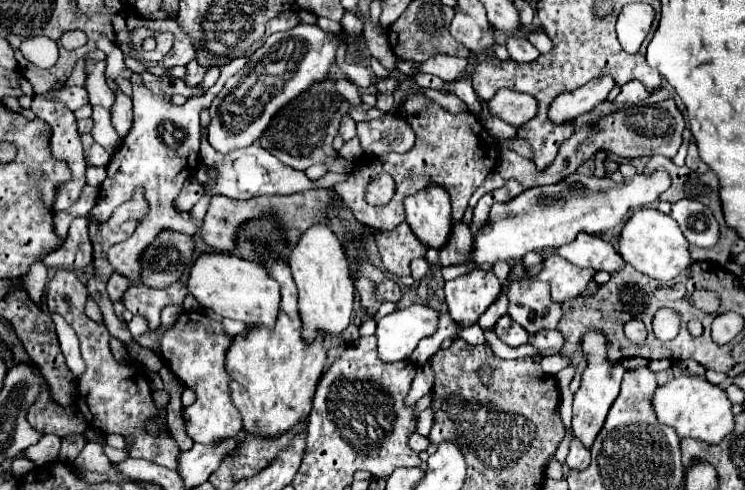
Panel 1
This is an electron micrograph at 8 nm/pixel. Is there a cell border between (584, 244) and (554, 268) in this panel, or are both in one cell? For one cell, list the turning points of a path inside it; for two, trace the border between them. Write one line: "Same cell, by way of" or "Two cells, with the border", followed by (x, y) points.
Two cells, with the border (544, 260), (550, 258), (550, 256), (559, 256), (572, 263), (572, 266), (595, 268), (597, 271)

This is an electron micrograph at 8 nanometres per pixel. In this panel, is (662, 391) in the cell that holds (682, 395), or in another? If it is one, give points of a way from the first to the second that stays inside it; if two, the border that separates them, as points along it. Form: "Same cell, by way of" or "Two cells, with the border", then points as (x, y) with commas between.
Same cell, by way of (672, 395)

